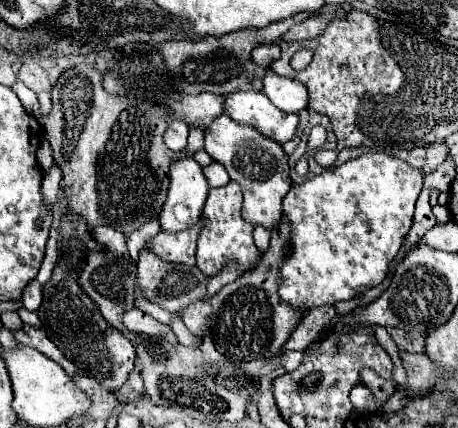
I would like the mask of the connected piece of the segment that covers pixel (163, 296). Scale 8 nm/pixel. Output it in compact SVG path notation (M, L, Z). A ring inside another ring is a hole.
M150 250L140 252L136 266L138 266L138 282L136 284L142 290L142 296L150 302L160 304L164 310L180 312L188 304L206 298L208 276L202 274L196 266L191 268L188 268L188 266L172 266L172 264L156 258L156 254L152 254Z

